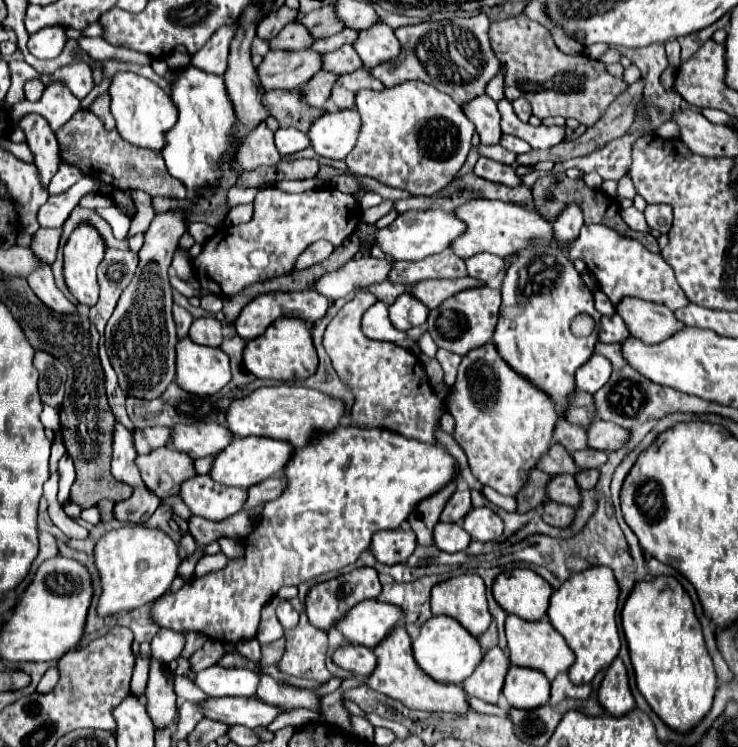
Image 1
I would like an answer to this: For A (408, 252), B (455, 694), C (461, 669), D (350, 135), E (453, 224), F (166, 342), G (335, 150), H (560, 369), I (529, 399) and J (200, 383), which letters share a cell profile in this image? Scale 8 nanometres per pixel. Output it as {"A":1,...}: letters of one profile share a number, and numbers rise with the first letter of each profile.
{"A":1,"B":2,"C":3,"D":4,"E":1,"F":5,"G":4,"H":6,"I":7,"J":8}

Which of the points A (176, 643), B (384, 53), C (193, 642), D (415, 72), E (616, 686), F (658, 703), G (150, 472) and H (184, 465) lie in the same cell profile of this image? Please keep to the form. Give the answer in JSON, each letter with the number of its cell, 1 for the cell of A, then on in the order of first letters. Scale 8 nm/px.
{"A":1,"B":2,"C":3,"D":4,"E":5,"F":6,"G":7,"H":7}

